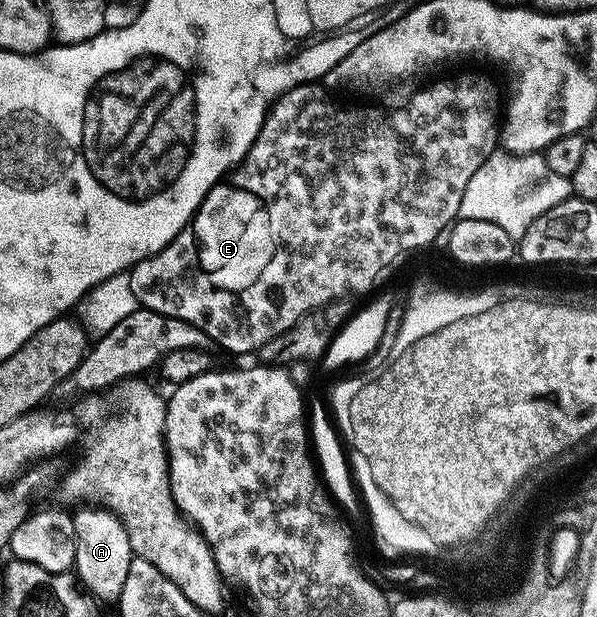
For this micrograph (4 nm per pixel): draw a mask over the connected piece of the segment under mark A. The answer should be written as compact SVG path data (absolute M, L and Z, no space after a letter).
M88 510L75 513L74 538L76 539L76 562L74 575L89 596L100 600L119 601L130 562L134 559L126 530L112 512Z

